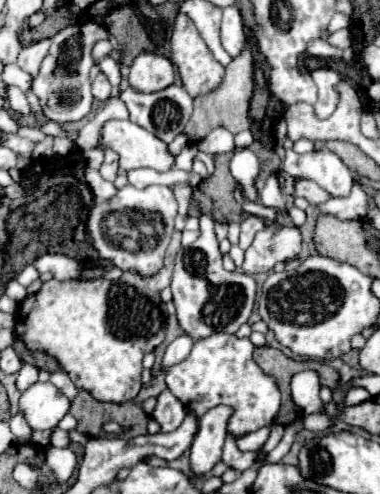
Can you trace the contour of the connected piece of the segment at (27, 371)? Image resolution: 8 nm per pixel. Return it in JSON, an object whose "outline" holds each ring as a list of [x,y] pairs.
{"outline":[[[24,364],[22,370],[18,372],[18,380],[16,380],[16,386],[20,392],[24,392],[26,388],[30,388],[32,384],[38,382],[38,368],[32,366],[32,364]]]}

